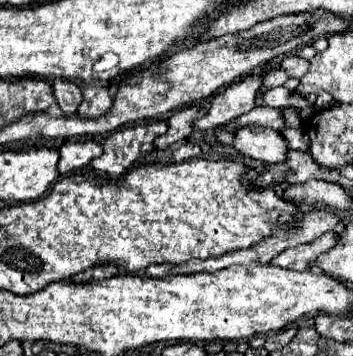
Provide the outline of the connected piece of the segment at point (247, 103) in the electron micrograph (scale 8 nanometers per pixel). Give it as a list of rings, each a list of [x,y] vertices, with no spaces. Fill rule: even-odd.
[[[250,75],[230,87],[226,87],[226,91],[218,93],[212,103],[208,113],[202,119],[196,119],[194,125],[200,131],[212,131],[220,125],[226,125],[228,121],[248,113],[250,109],[254,109],[254,99],[256,93],[262,85],[262,77],[260,75]]]

